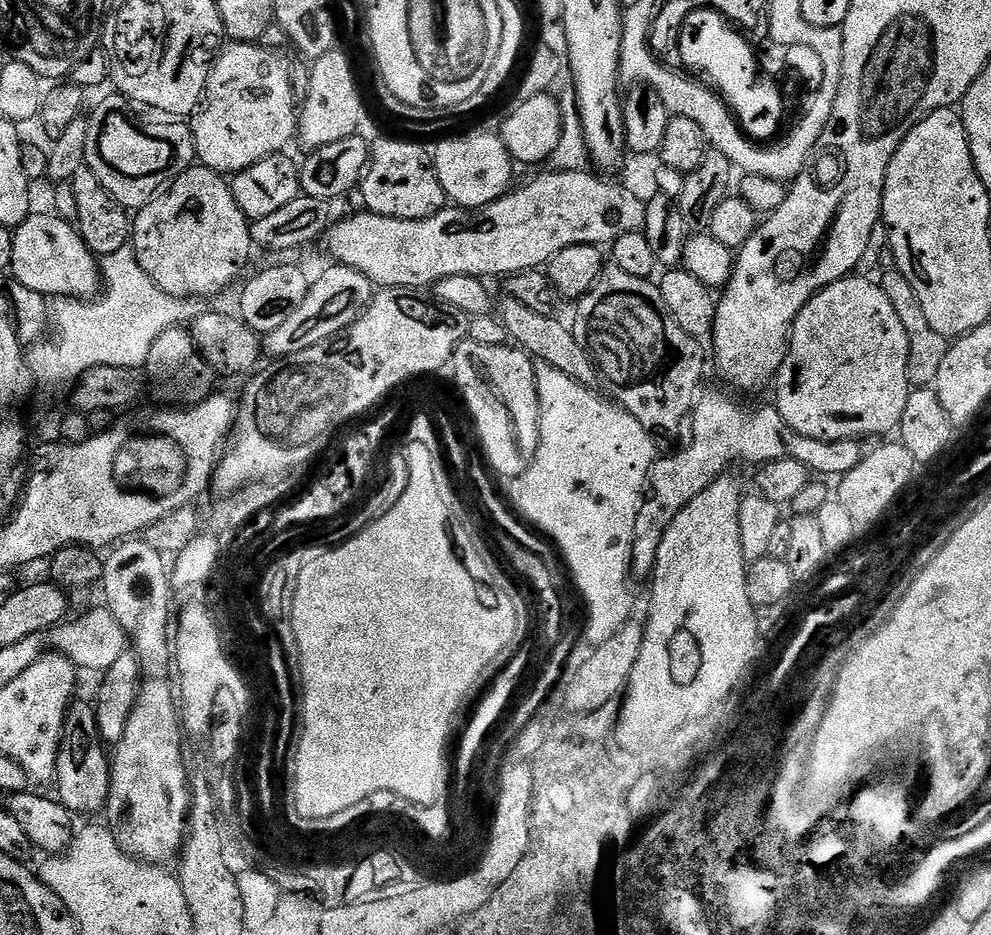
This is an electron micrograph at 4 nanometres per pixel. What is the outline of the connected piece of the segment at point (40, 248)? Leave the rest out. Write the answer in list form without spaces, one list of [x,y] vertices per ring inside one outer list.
[[[33,214],[14,232],[11,275],[32,291],[47,298],[75,298],[91,301],[102,292],[102,268],[86,246],[79,231],[55,214]]]

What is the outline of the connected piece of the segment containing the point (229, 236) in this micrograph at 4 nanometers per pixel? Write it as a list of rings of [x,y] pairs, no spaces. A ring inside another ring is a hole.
[[[193,166],[183,172],[171,188],[135,213],[130,247],[136,252],[138,266],[142,266],[152,281],[176,300],[200,300],[226,291],[254,253],[250,221],[234,202],[229,181],[221,173],[203,166]]]

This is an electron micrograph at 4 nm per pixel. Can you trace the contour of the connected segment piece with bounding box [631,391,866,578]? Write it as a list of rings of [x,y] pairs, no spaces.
[[[705,391],[697,399],[690,413],[692,437],[689,438],[688,445],[681,452],[674,453],[673,456],[661,455],[656,463],[652,465],[652,469],[648,471],[646,495],[644,501],[640,503],[638,522],[634,522],[631,570],[633,577],[651,577],[656,570],[658,546],[662,546],[662,538],[666,534],[670,522],[674,522],[674,518],[678,518],[678,514],[682,509],[690,502],[694,502],[694,498],[698,498],[698,494],[702,494],[702,490],[706,490],[706,486],[714,483],[719,476],[725,475],[731,469],[728,468],[731,464],[736,464],[741,460],[744,464],[763,466],[769,464],[772,460],[793,460],[805,464],[809,473],[816,475],[817,472],[820,475],[817,477],[828,478],[824,476],[833,476],[833,478],[839,478],[845,476],[850,470],[854,470],[854,466],[858,466],[858,462],[862,462],[862,458],[866,454],[863,439],[815,440],[814,438],[806,438],[806,434],[798,434],[785,422],[782,414],[771,403],[764,404],[761,408],[752,408],[747,412],[738,401],[731,400],[730,397],[723,396],[722,393],[707,392]]]

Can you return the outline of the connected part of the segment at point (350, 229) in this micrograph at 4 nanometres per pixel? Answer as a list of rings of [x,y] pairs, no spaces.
[[[547,170],[541,174],[537,180],[529,182],[525,188],[517,187],[515,190],[509,191],[501,200],[496,200],[492,204],[487,204],[485,208],[477,208],[469,210],[459,206],[446,206],[438,214],[434,214],[429,220],[399,220],[398,218],[390,218],[389,216],[379,216],[367,210],[360,210],[357,216],[348,216],[345,220],[340,220],[331,225],[330,237],[332,236],[332,260],[337,264],[345,264],[348,268],[358,270],[362,274],[366,274],[366,278],[372,280],[373,285],[379,286],[381,289],[386,288],[415,288],[417,290],[431,289],[442,278],[454,278],[454,274],[466,274],[467,276],[478,276],[481,278],[489,278],[488,276],[501,276],[507,278],[509,276],[517,276],[520,272],[531,272],[540,270],[545,267],[551,260],[562,250],[566,250],[570,246],[578,246],[579,244],[594,244],[597,246],[608,246],[615,242],[618,238],[622,238],[622,234],[627,232],[638,232],[645,227],[645,203],[639,201],[638,198],[630,194],[629,190],[624,188],[623,183],[616,182],[611,184],[608,180],[603,180],[600,176],[595,176],[589,170],[581,170],[579,172],[566,172],[563,170]]]

